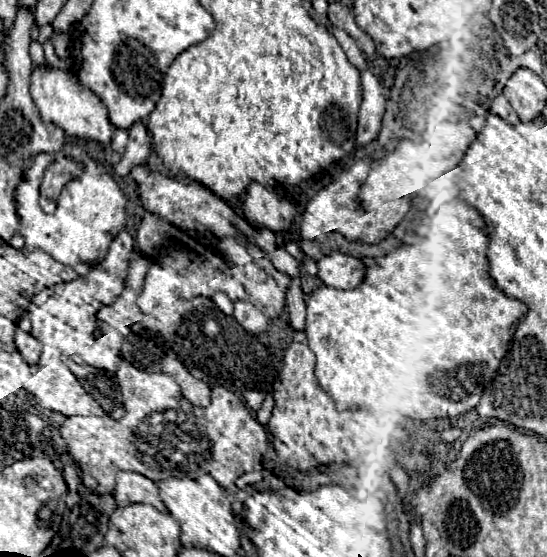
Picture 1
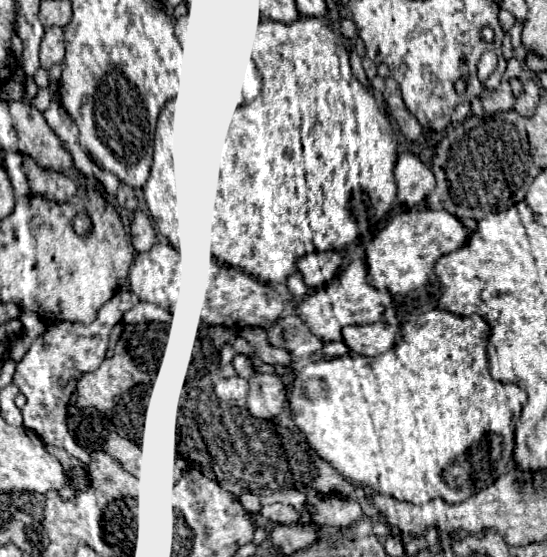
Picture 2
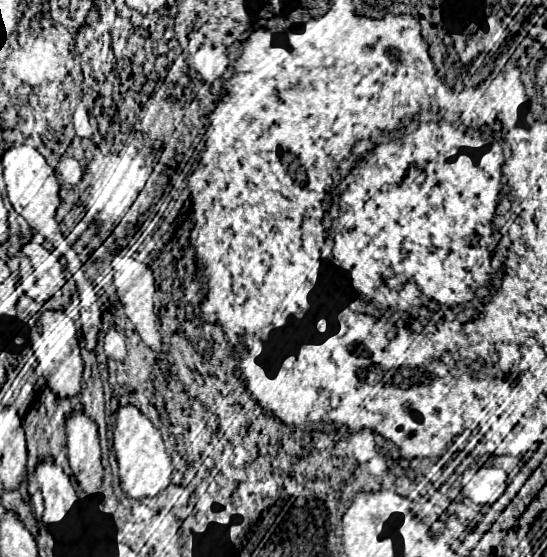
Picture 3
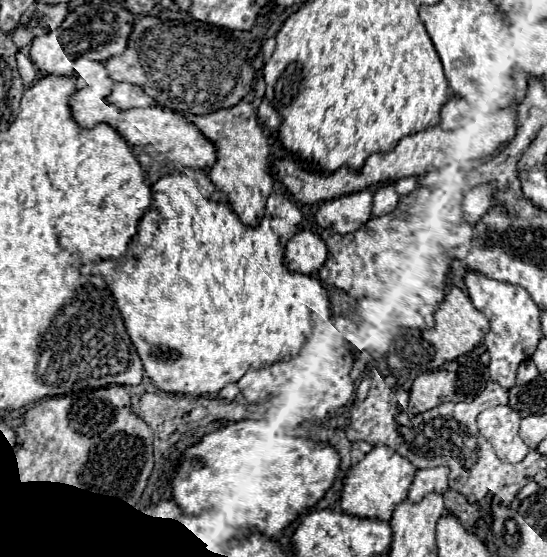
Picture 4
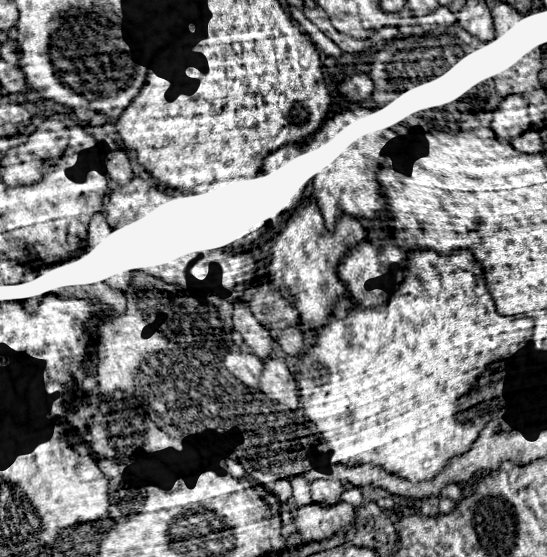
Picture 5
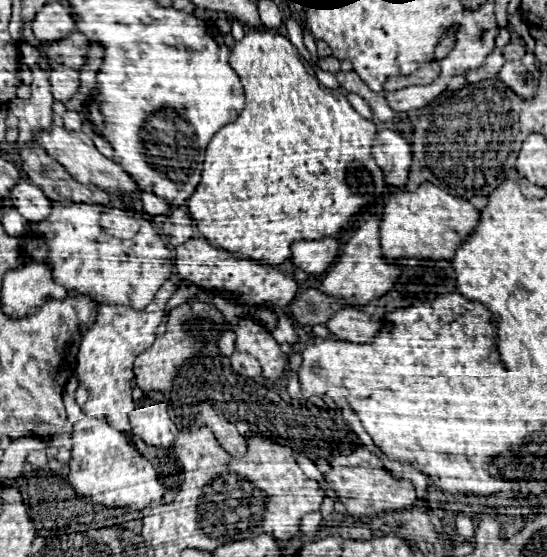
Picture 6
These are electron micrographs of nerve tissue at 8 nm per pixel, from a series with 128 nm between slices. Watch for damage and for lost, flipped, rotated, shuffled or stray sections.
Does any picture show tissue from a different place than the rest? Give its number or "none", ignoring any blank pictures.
3

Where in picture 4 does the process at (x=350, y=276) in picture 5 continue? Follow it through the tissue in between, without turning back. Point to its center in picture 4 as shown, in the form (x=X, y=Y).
(x=306, y=252)

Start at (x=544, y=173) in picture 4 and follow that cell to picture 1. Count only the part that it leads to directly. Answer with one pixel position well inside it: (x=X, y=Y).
(x=23, y=136)

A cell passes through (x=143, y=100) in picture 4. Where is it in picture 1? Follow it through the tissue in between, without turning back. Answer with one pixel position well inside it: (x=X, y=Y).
(x=501, y=106)

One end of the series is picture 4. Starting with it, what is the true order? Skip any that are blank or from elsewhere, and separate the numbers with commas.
4, 1, 6, 2, 5

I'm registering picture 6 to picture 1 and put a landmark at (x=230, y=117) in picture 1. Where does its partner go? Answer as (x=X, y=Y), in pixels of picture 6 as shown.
(x=264, y=191)

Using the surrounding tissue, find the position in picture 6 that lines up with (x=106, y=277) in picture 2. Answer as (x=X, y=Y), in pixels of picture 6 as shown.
(x=151, y=266)

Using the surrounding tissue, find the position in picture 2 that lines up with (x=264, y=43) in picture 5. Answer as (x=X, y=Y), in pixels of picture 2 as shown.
(x=332, y=118)

